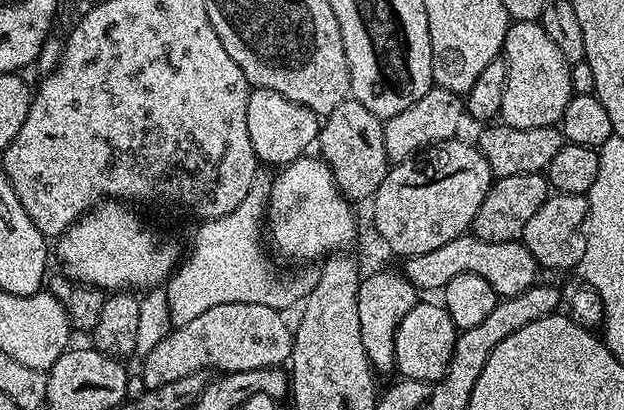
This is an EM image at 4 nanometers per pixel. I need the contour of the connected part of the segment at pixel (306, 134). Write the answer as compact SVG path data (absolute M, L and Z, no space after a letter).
M251 88L248 99L248 135L252 139L254 154L263 166L285 167L298 157L307 156L317 142L319 128L320 118L308 106L292 103L292 99L284 99L284 95L276 91Z

